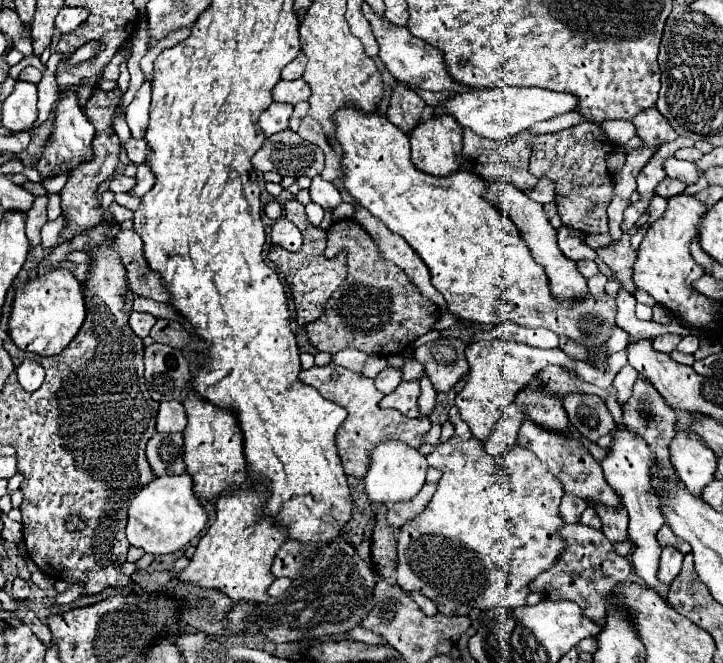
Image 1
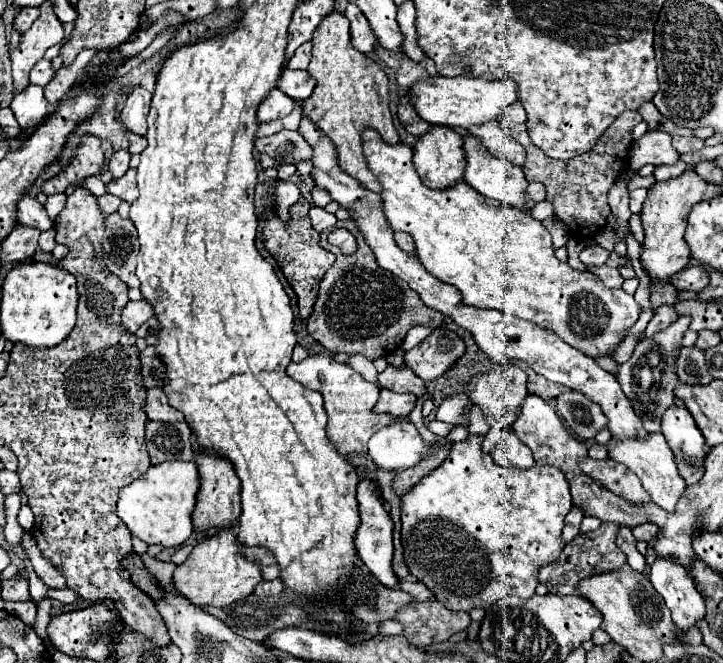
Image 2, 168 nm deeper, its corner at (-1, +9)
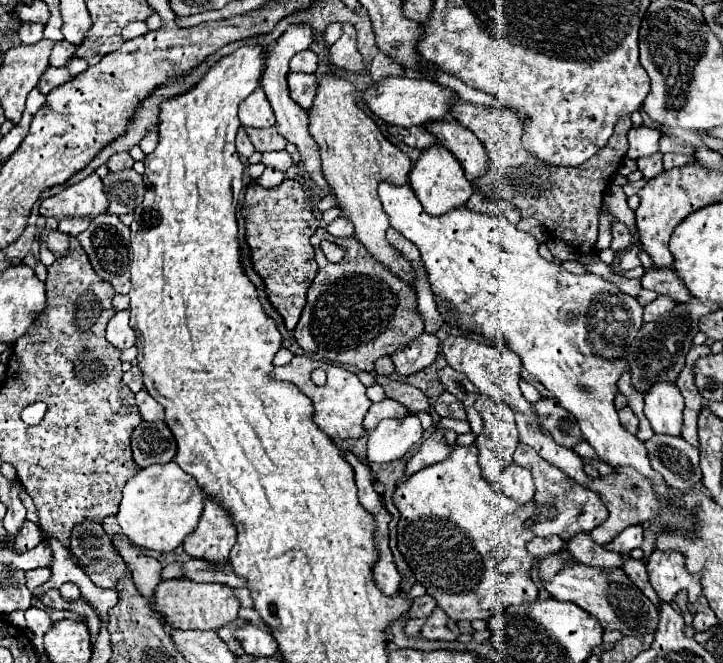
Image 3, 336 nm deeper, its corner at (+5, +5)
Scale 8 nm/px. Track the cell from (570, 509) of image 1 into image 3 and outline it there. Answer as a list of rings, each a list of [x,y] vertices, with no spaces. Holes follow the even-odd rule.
[[[548,535],[548,537],[536,537],[536,539],[532,539],[532,543],[528,543],[528,551],[536,557],[536,555],[540,555],[540,557],[546,557],[546,555],[550,555],[550,553],[560,553],[562,549],[566,547],[566,541],[562,539],[562,537],[552,537],[552,535]]]

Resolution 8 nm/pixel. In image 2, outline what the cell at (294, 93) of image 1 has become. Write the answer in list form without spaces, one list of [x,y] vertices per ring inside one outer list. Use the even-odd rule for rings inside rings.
[[[286,69],[282,71],[282,77],[278,81],[278,89],[284,91],[288,97],[292,99],[308,99],[312,95],[316,87],[316,81],[312,79],[312,75],[308,71],[292,71],[292,69]]]

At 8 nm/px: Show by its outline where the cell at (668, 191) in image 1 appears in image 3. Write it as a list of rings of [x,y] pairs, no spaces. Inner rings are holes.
[[[656,153],[656,155],[648,157],[648,159],[638,159],[638,169],[642,171],[642,175],[644,175],[646,181],[652,179],[652,177],[656,177],[656,175],[660,175],[660,173],[664,173],[662,153]]]

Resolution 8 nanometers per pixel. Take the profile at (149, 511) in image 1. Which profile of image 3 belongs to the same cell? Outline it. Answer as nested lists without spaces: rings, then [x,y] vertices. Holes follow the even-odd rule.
[[[174,461],[140,469],[132,479],[126,481],[122,493],[124,495],[116,517],[124,535],[132,539],[136,547],[156,549],[162,553],[174,551],[184,541],[184,537],[194,531],[206,499],[196,479],[184,473]]]

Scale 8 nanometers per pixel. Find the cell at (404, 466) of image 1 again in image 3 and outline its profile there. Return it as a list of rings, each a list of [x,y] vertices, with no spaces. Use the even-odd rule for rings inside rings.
[[[406,415],[404,419],[384,419],[368,435],[368,461],[390,463],[404,457],[422,437],[420,419]]]

